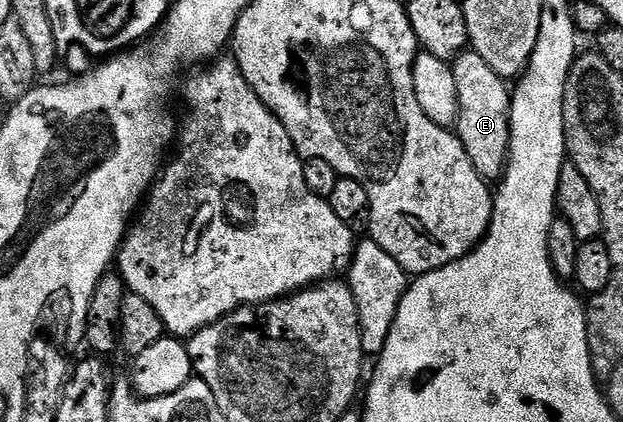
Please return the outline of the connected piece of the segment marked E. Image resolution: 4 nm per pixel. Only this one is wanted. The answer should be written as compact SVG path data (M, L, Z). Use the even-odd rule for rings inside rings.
M466 50L461 56L456 57L451 61L451 66L454 82L458 85L460 107L454 131L460 137L466 154L470 154L474 170L478 170L483 180L499 181L508 166L512 133L512 92L509 81L494 74L494 70L486 66L486 58L471 50Z

